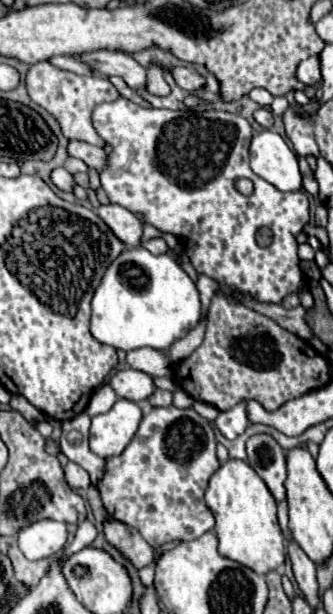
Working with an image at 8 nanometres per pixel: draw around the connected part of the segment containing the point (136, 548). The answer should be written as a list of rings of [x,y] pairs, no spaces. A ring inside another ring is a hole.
[[[106,520],[104,522],[104,538],[124,558],[128,558],[136,570],[150,566],[154,562],[152,546],[148,542],[144,542],[144,538],[140,538],[138,530],[132,530],[132,526],[124,526],[124,522]]]

